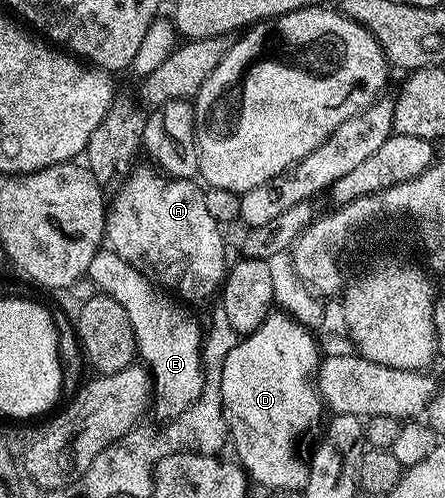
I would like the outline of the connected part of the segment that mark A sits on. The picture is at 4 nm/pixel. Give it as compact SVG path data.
M140 169L127 178L122 187L124 189L106 216L104 237L109 248L113 249L116 255L120 255L124 263L132 263L136 271L143 273L149 281L153 281L163 290L178 289L177 296L183 302L208 300L213 293L215 296L221 290L227 267L224 263L224 243L220 227L218 221L212 219L208 206L204 204L206 195L203 186L194 179L168 179L163 181L163 184L148 170Z

